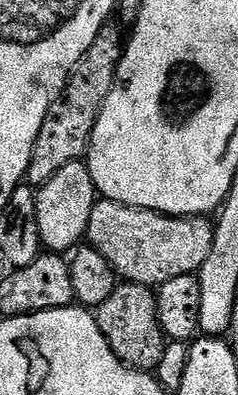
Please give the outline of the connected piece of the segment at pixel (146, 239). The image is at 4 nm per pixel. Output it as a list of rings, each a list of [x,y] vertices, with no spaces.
[[[106,199],[96,200],[93,215],[89,217],[86,240],[101,255],[109,259],[116,274],[124,282],[133,285],[150,285],[158,287],[169,279],[177,279],[177,275],[195,275],[200,272],[209,259],[209,251],[213,251],[214,224],[206,216],[202,217],[168,217],[152,209],[138,209],[122,205]]]

